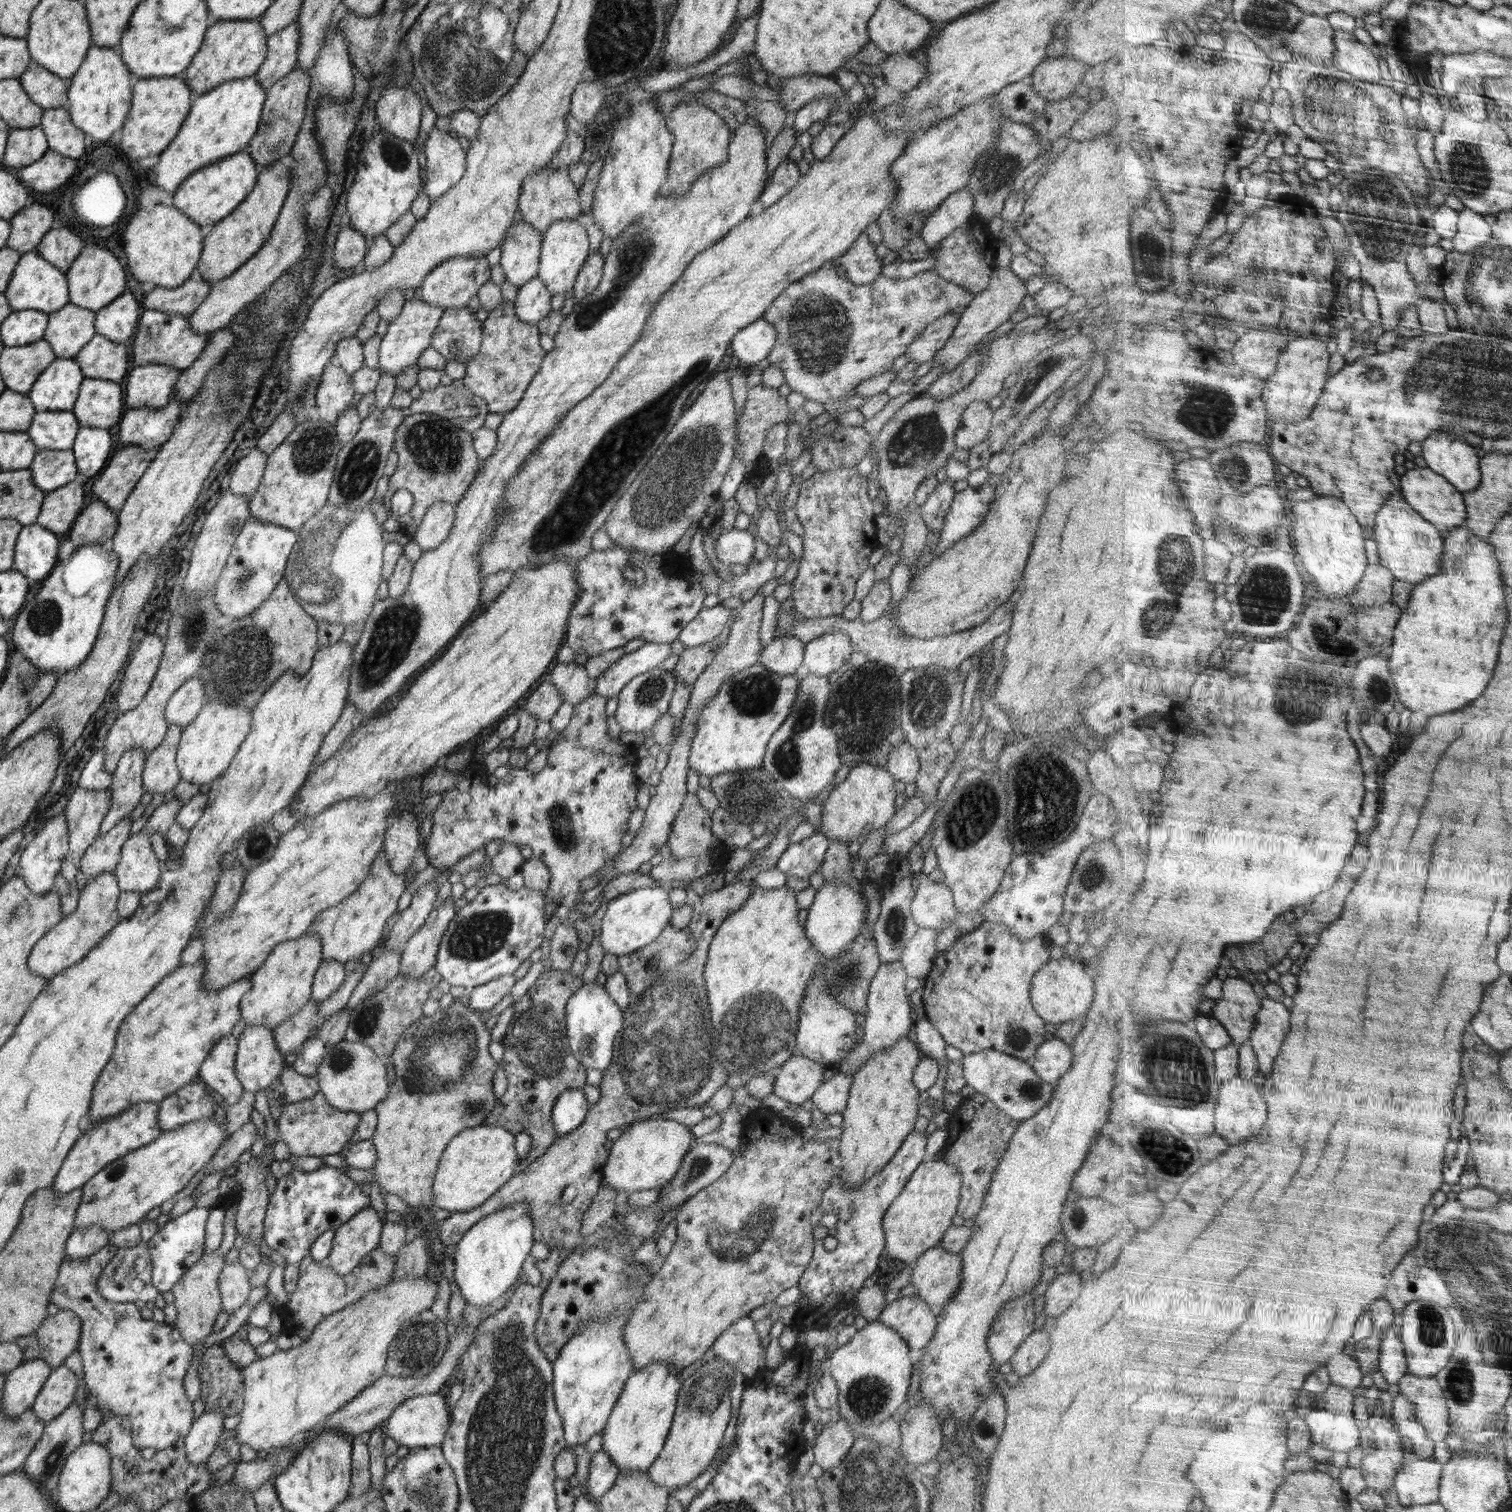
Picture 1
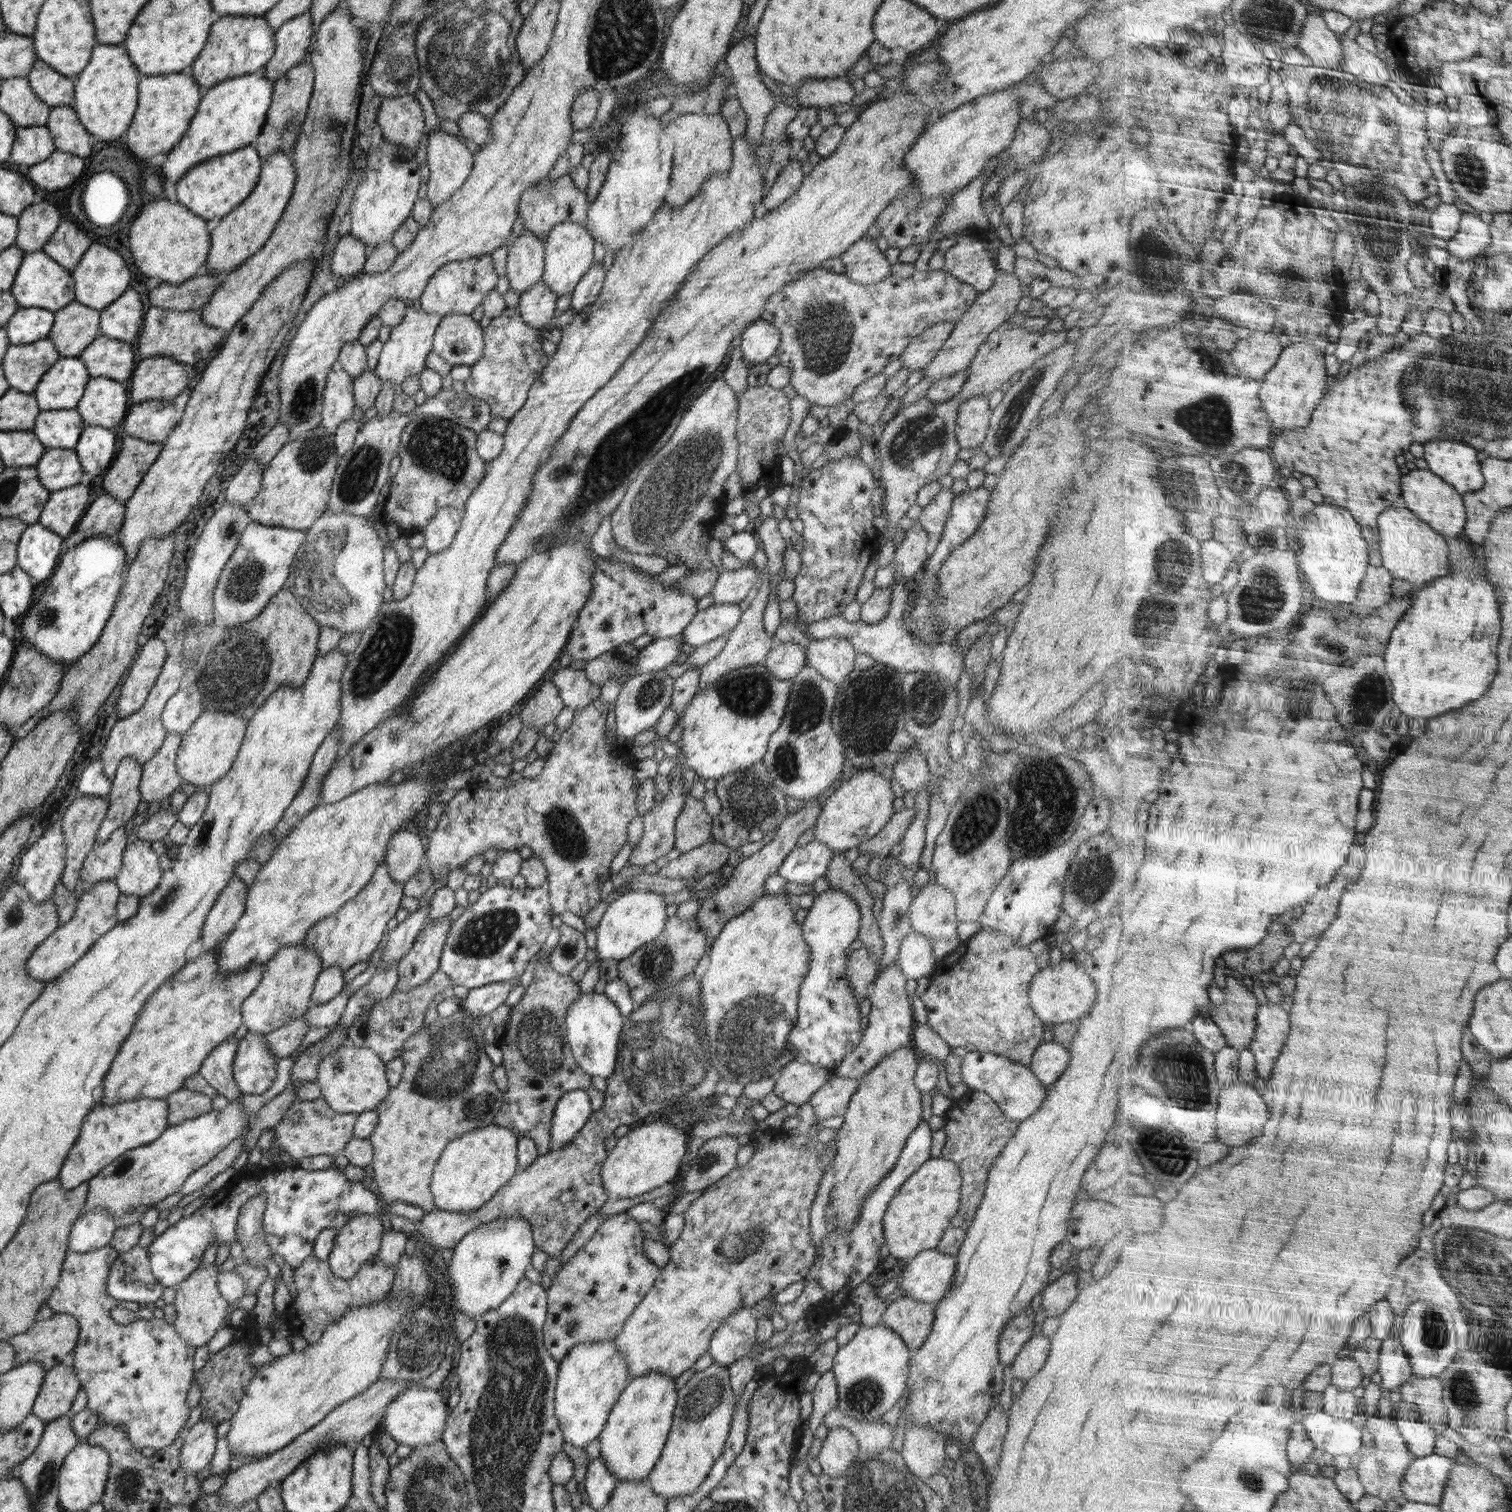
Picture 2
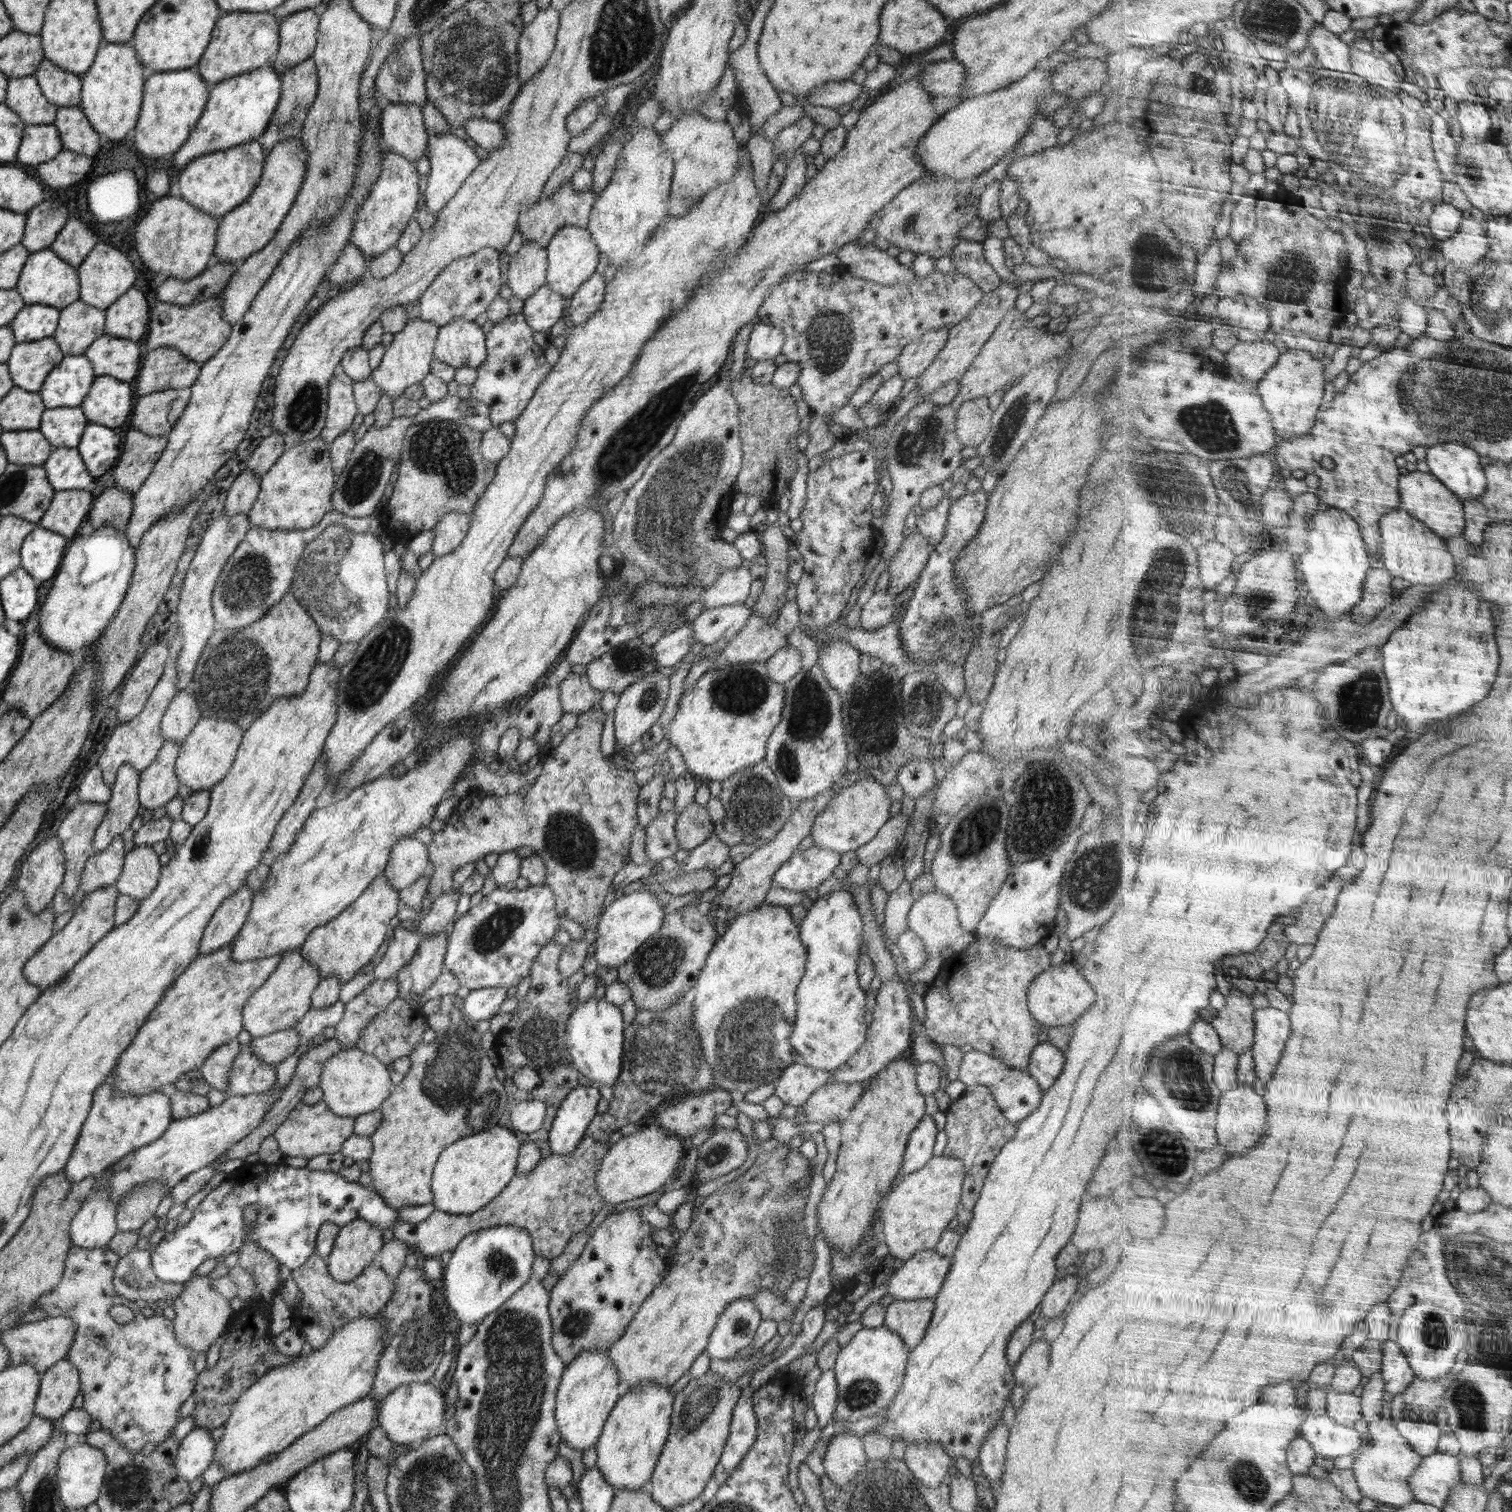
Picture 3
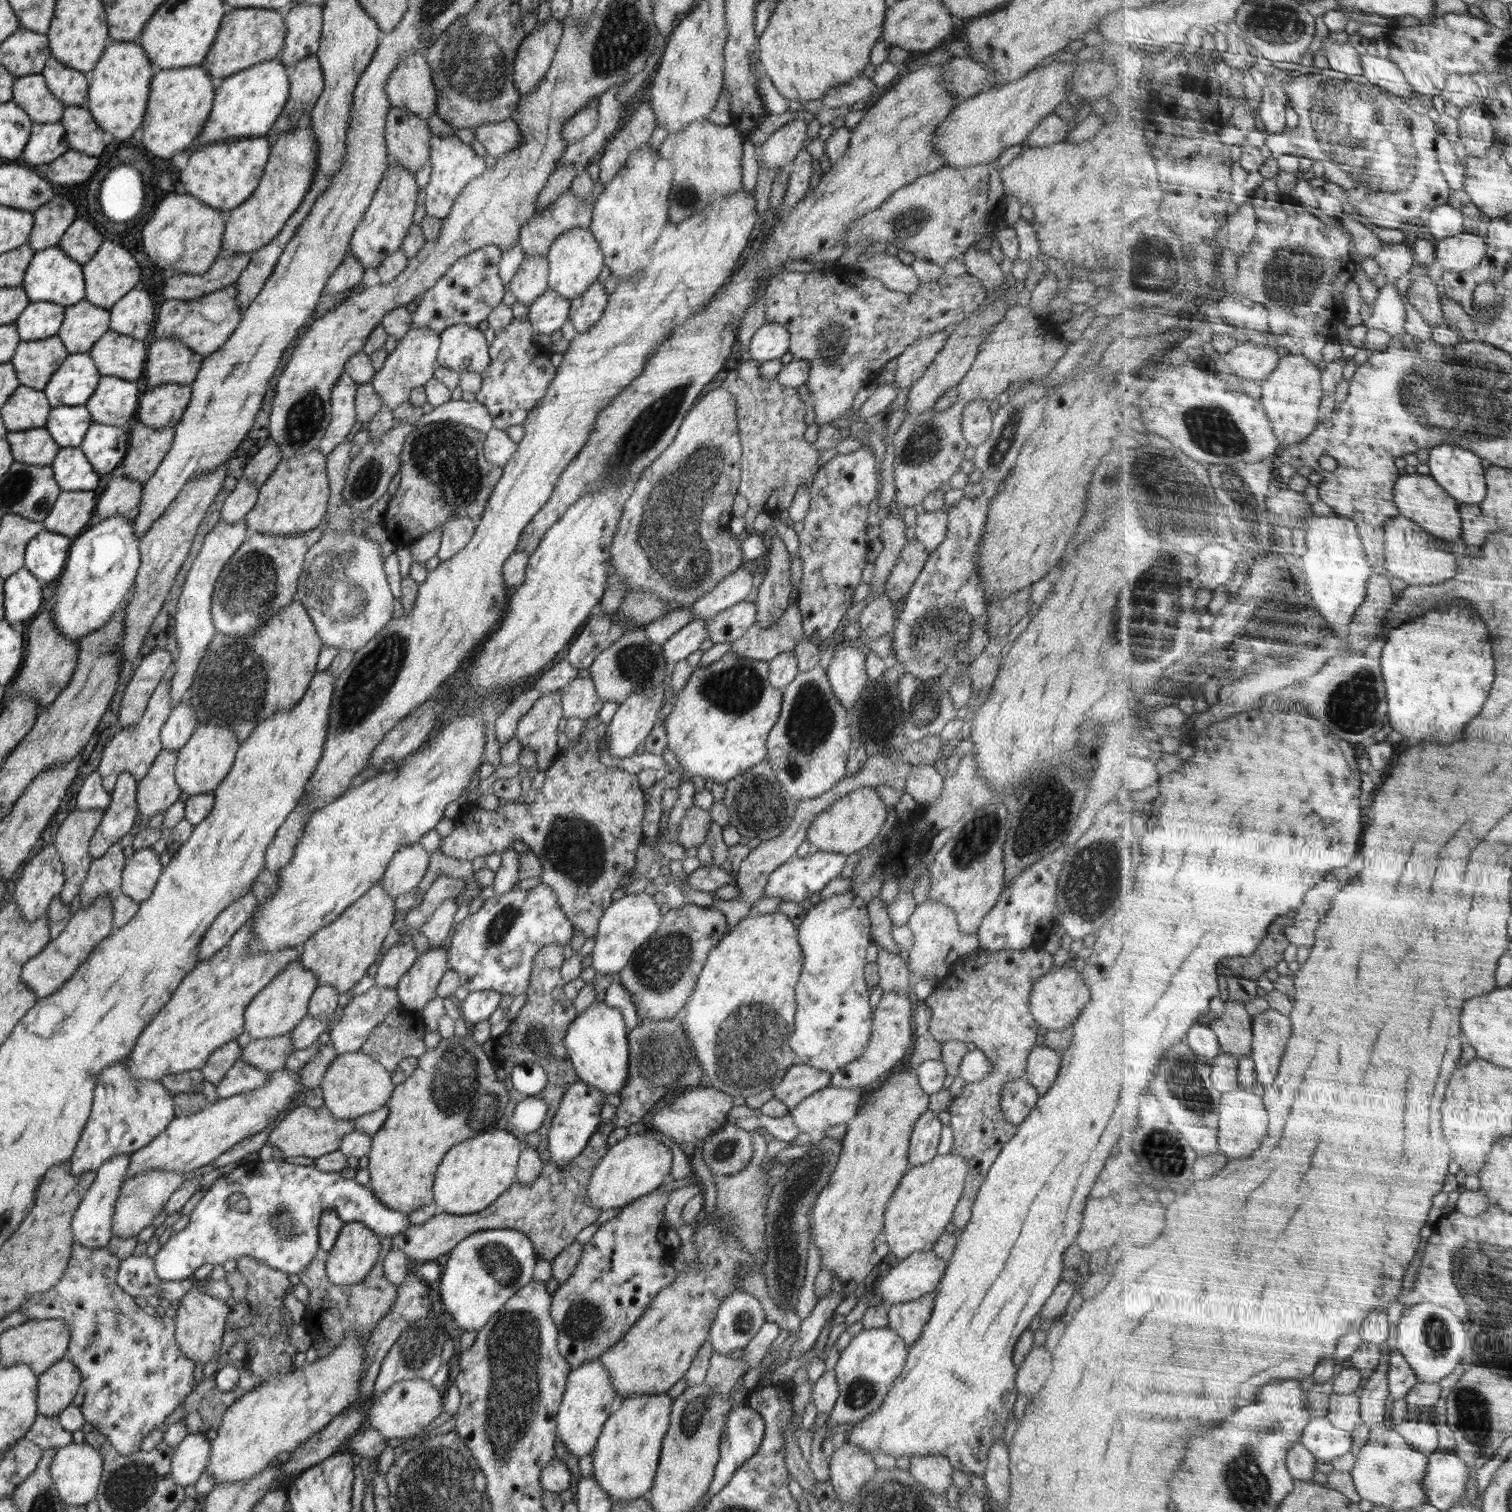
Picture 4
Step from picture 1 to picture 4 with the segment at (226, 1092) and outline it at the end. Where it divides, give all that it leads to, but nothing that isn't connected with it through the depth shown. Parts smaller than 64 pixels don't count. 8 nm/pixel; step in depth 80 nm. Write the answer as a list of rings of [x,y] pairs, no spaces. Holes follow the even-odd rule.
[[[237,1041],[223,1044],[212,1052],[201,1068],[204,1078],[214,1086],[218,1086],[225,1078],[228,1069],[241,1057],[242,1053]]]

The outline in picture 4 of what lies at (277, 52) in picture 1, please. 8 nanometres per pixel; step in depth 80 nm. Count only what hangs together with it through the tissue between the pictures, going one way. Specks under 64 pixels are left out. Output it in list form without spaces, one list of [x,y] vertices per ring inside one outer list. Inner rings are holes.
[[[299,2],[283,14],[286,32],[278,59],[286,67],[291,68],[299,60],[317,53],[323,23],[322,8],[322,5]]]

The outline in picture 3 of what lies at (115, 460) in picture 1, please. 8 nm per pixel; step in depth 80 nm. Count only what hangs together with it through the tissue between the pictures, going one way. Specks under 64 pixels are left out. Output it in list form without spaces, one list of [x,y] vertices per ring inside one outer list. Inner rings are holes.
[[[138,429],[128,430],[121,456],[112,468],[113,484],[135,493],[152,472],[167,444],[167,435],[148,436]]]

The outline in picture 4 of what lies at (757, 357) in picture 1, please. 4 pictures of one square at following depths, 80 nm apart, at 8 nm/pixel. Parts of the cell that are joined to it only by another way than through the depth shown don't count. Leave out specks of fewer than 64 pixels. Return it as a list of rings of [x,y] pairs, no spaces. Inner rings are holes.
[[[774,322],[764,323],[752,336],[747,357],[763,363],[781,358],[789,349],[789,332]]]

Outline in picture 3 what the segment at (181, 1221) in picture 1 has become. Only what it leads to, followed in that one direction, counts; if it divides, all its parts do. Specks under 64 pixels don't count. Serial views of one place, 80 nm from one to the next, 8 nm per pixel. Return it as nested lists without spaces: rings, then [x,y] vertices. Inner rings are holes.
[[[246,1163],[239,1170],[228,1174],[224,1182],[200,1202],[187,1224],[177,1226],[174,1232],[162,1238],[162,1242],[151,1254],[151,1265],[154,1274],[162,1282],[185,1283],[195,1276],[196,1268],[208,1258],[226,1257],[232,1252],[238,1252],[244,1244],[254,1242],[280,1264],[293,1271],[315,1253],[317,1235],[322,1223],[333,1222],[342,1229],[347,1222],[354,1219],[367,1220],[370,1226],[376,1226],[381,1231],[394,1230],[395,1222],[400,1220],[397,1210],[386,1204],[376,1191],[368,1190],[357,1181],[345,1180],[339,1173],[316,1171],[307,1167],[294,1168],[286,1164]],[[248,1204],[257,1208],[257,1219],[253,1222],[243,1220],[243,1208]]]

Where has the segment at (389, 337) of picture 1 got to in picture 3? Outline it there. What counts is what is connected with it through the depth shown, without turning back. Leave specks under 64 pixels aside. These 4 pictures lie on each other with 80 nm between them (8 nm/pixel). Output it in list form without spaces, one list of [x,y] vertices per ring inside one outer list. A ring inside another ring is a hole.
[[[416,317],[409,318],[406,326],[393,335],[393,341],[385,347],[381,363],[370,373],[370,378],[392,400],[404,394],[410,385],[421,383],[431,372],[430,363],[435,357],[434,345],[438,331],[439,326],[436,323]]]

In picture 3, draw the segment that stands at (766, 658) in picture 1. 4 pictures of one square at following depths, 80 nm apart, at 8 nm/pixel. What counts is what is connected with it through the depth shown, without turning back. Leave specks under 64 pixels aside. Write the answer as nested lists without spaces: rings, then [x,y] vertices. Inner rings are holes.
[[[789,645],[780,648],[765,662],[770,680],[784,685],[802,670],[801,656]]]

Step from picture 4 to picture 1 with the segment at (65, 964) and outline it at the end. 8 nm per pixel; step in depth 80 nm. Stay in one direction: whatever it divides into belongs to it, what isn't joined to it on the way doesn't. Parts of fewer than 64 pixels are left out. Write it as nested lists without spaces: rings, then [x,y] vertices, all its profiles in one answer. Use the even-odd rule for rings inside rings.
[[[103,872],[89,879],[85,886],[79,892],[76,910],[62,917],[60,922],[32,947],[32,954],[28,955],[27,962],[32,972],[47,979],[59,975],[69,966],[82,960],[83,956],[86,956],[86,953],[90,952],[119,923],[121,916],[117,911],[117,902],[122,890],[118,886],[115,874]]]

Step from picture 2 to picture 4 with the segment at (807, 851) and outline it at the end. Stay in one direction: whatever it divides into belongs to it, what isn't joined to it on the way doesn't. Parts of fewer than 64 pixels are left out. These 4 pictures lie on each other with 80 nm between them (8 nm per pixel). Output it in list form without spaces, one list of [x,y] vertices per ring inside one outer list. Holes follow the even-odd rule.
[[[812,849],[803,858],[794,856],[772,871],[766,883],[762,899],[774,897],[779,898],[781,902],[790,901],[799,904],[810,898],[814,893],[820,893],[832,878],[840,878],[846,857],[847,855],[837,852],[826,852],[815,849]]]

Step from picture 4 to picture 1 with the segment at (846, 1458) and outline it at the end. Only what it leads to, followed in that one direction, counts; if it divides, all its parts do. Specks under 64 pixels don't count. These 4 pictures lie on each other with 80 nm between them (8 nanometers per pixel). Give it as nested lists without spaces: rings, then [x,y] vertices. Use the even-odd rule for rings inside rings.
[[[838,1418],[835,1421],[827,1422],[823,1425],[822,1431],[817,1434],[816,1443],[813,1447],[814,1463],[819,1464],[824,1471],[832,1470],[848,1454],[854,1444],[855,1437],[853,1430],[845,1419]]]

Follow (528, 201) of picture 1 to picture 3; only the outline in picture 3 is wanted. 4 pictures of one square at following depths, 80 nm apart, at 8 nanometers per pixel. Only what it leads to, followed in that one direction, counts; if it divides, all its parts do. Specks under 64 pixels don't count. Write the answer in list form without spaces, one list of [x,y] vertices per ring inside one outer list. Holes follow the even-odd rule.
[[[566,180],[560,188],[557,188],[552,196],[542,196],[532,208],[522,212],[517,226],[523,236],[524,243],[534,243],[535,245],[546,248],[550,239],[566,225],[576,225],[587,228],[592,206],[594,206],[594,194],[589,191],[577,192],[572,187],[571,180]]]

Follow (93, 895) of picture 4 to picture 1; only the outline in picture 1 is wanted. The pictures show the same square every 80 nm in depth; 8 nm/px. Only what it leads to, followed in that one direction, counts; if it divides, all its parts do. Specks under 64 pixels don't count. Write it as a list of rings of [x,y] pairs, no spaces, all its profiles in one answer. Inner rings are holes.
[[[130,816],[120,820],[106,834],[99,834],[81,858],[81,871],[89,880],[103,872],[113,873],[121,857],[121,848],[130,835]]]

